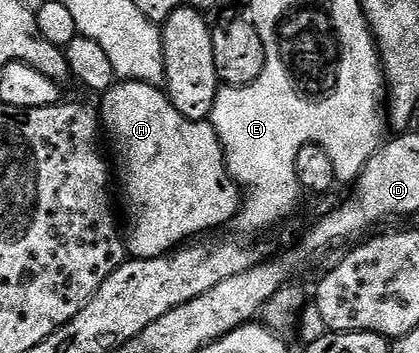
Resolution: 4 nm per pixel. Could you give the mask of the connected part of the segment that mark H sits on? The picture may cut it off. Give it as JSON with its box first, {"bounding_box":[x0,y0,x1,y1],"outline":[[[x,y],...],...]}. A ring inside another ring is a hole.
{"bounding_box":[101,81,241,259],"outline":[[[119,81],[115,86],[102,92],[103,111],[101,107],[101,127],[104,132],[111,134],[111,143],[115,146],[115,151],[119,154],[119,183],[123,186],[123,211],[127,214],[125,219],[125,246],[130,258],[152,259],[169,254],[177,247],[182,247],[184,243],[202,236],[204,233],[215,233],[218,227],[223,227],[227,222],[234,220],[238,216],[241,206],[241,188],[229,173],[227,160],[223,153],[223,147],[219,144],[219,138],[214,127],[207,121],[189,121],[189,117],[181,117],[177,109],[167,100],[166,90],[160,89],[153,83],[142,83],[141,81]]]}

